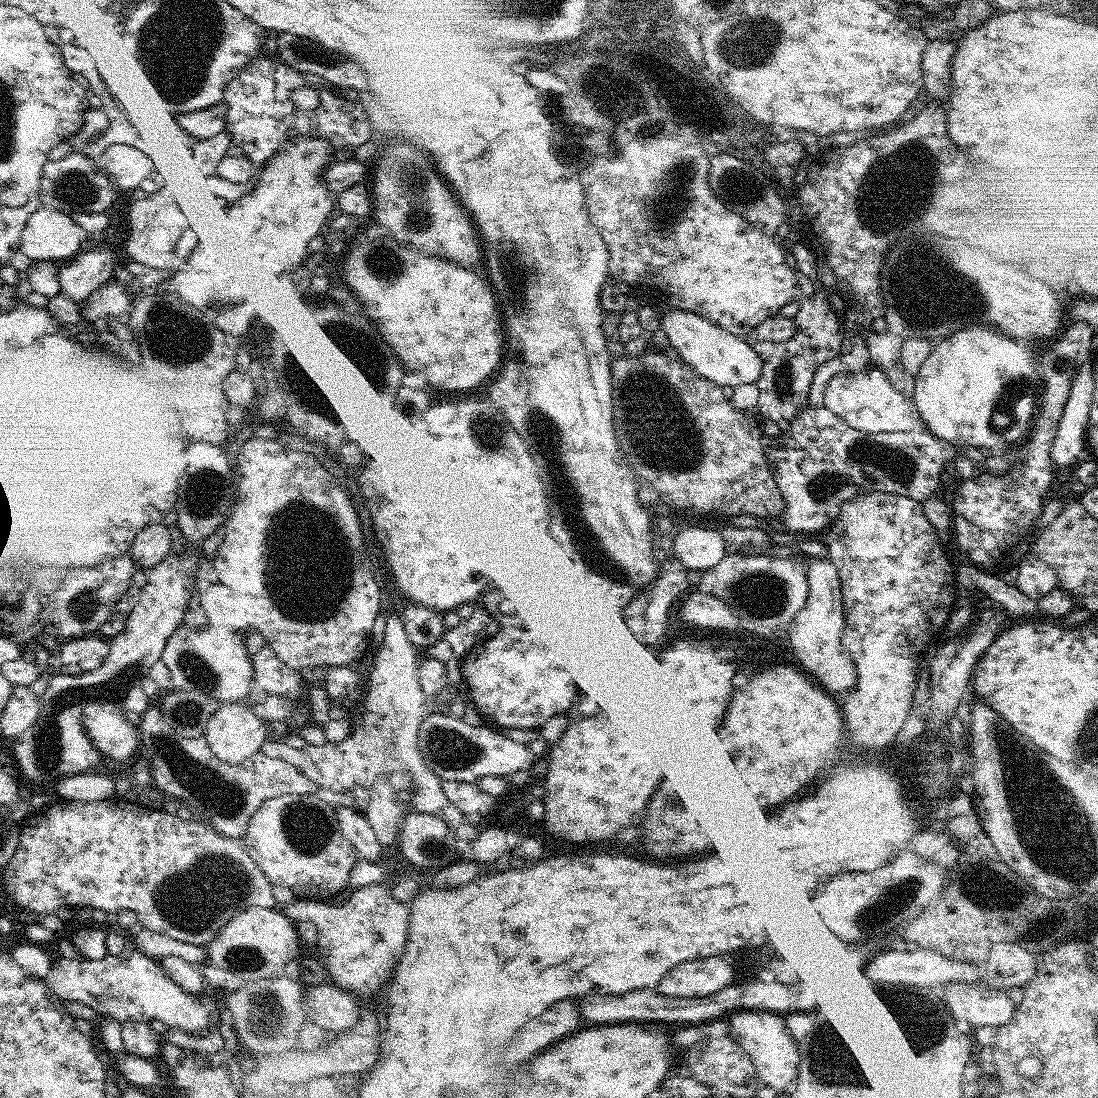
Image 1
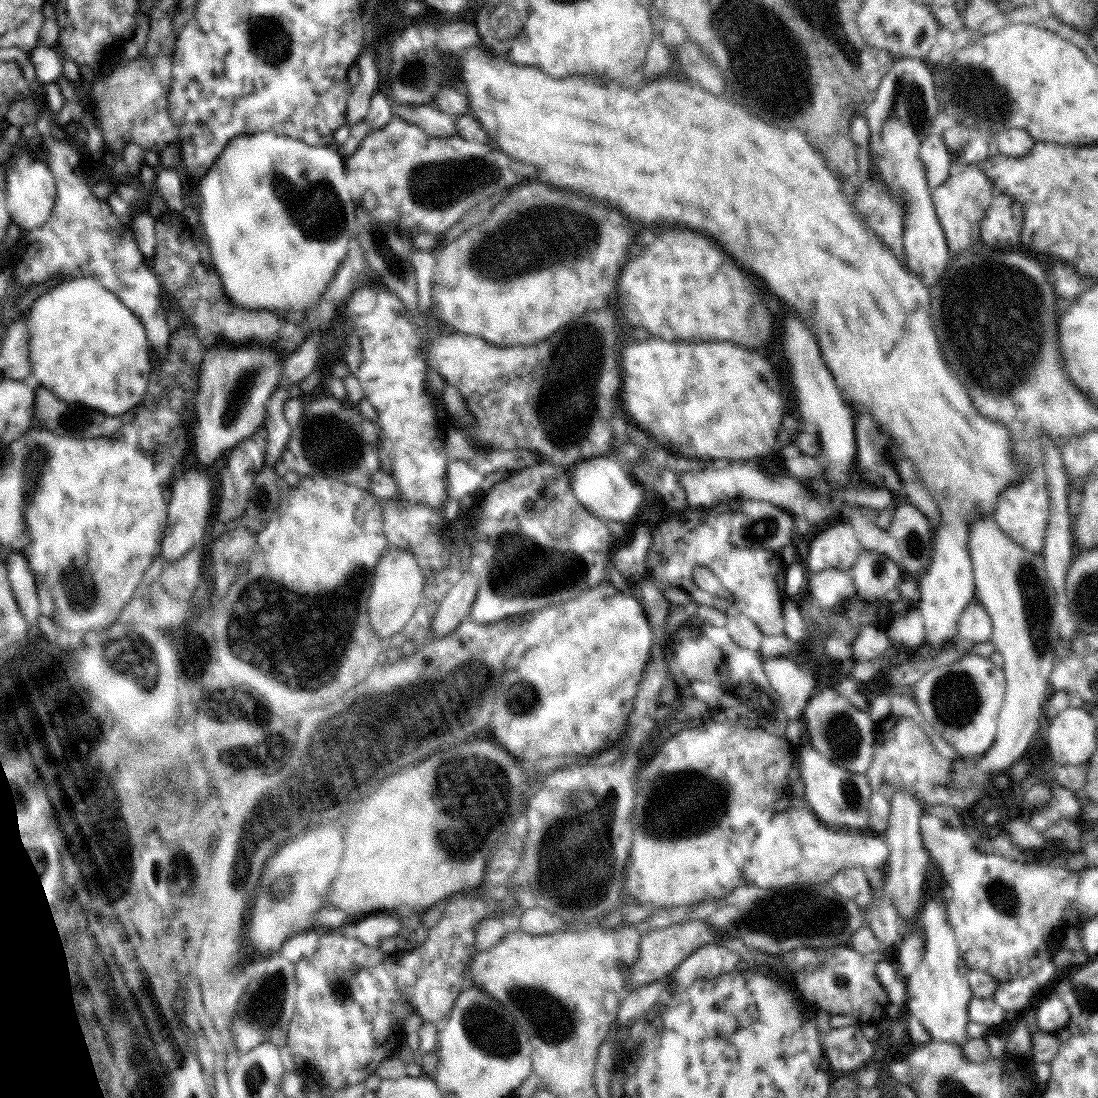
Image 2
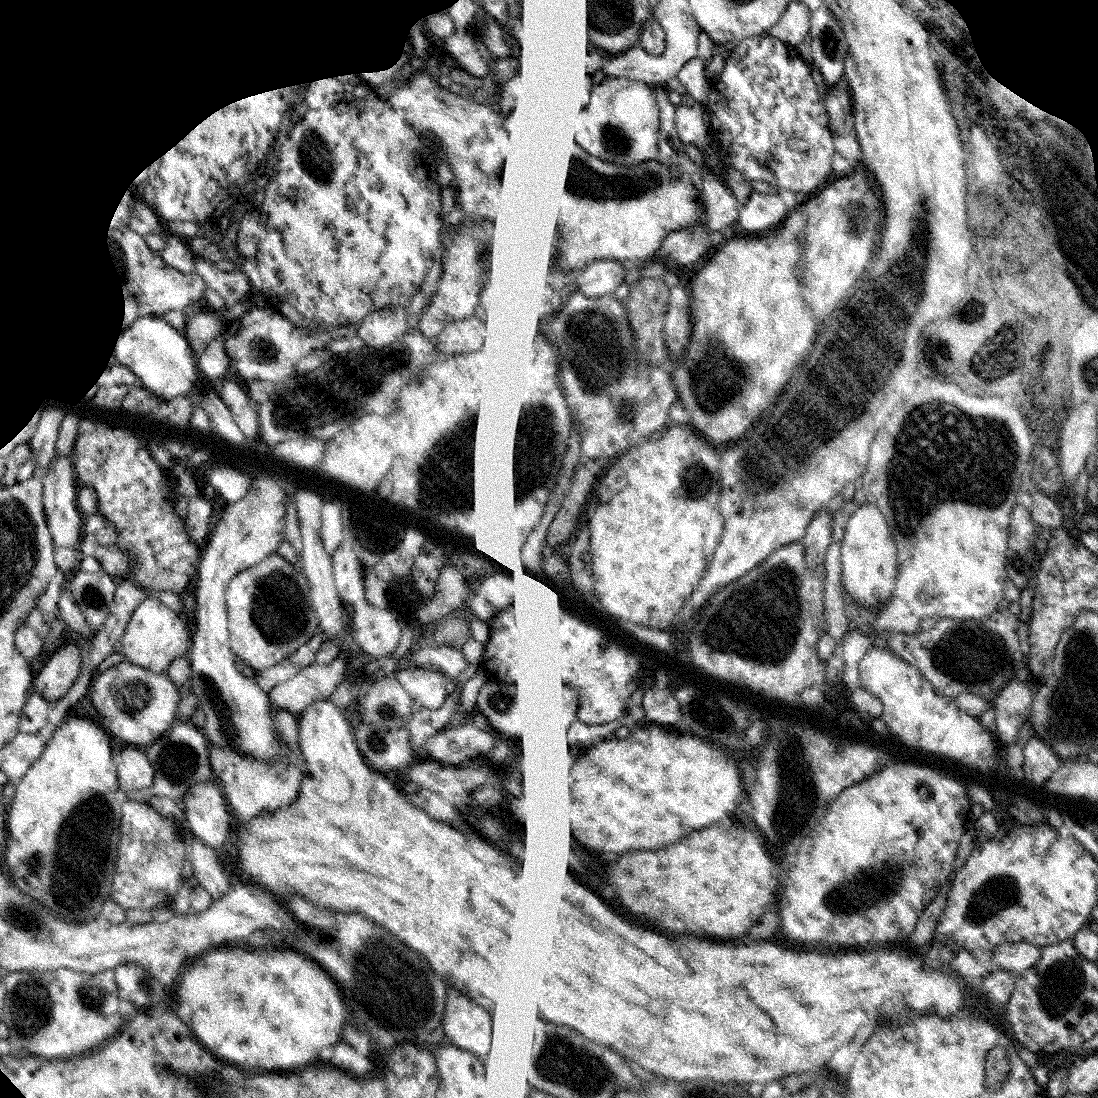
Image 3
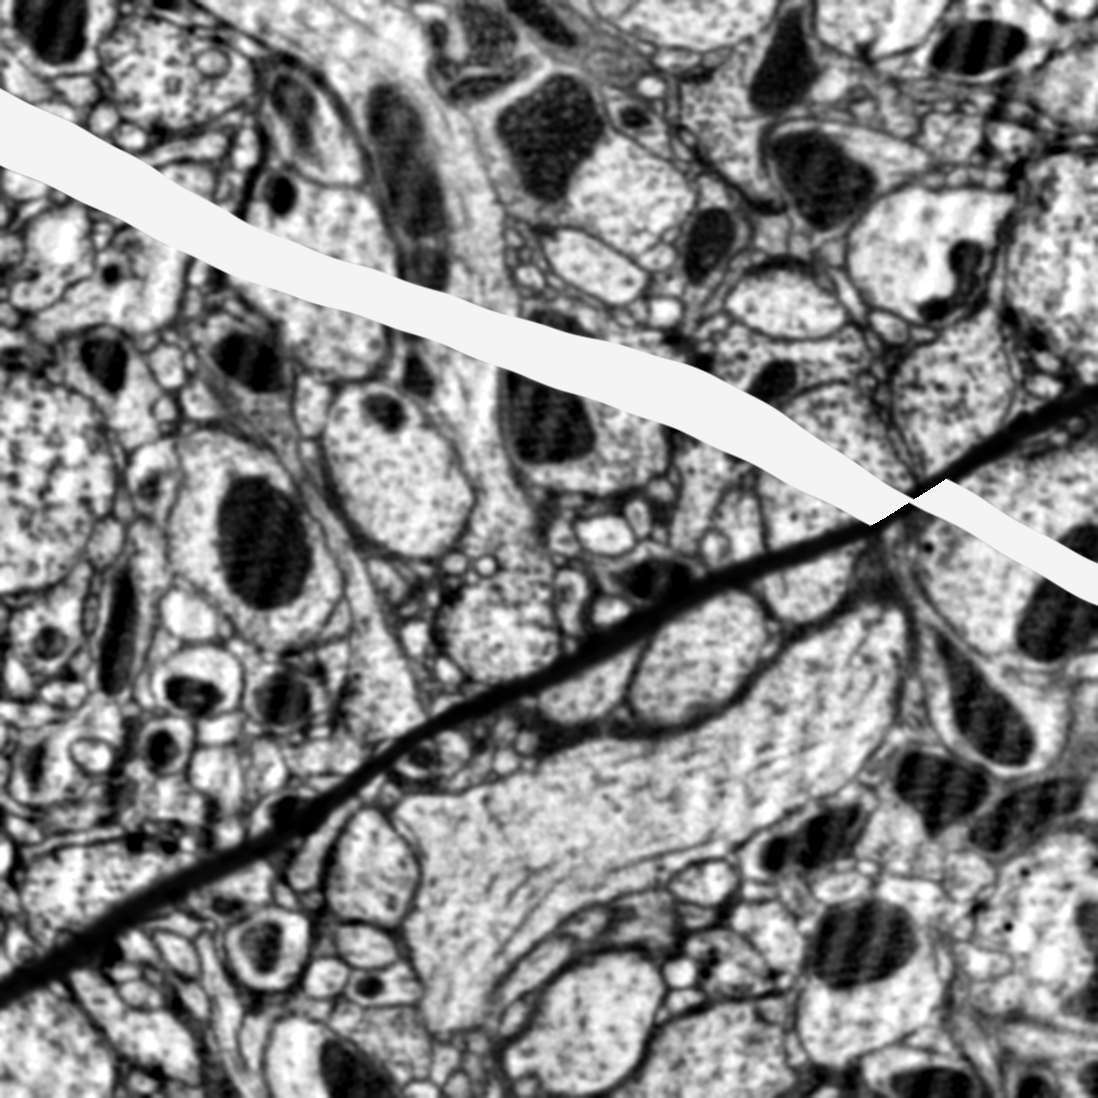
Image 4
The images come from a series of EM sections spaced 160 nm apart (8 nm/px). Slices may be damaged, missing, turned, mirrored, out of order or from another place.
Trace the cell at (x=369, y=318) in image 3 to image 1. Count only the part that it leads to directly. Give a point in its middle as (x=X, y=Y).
(x=152, y=546)

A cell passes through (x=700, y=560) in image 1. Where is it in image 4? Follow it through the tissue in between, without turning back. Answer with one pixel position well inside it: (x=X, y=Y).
(x=608, y=536)

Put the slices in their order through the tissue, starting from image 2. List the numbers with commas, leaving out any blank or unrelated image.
2, 3, 4, 1

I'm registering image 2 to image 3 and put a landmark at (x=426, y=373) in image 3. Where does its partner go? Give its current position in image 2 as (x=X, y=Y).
(x=706, y=896)

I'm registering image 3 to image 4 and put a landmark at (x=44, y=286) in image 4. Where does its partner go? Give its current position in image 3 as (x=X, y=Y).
(x=587, y=130)

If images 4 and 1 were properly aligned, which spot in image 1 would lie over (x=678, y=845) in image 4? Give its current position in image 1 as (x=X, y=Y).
(x=685, y=940)

